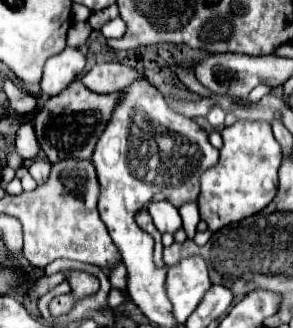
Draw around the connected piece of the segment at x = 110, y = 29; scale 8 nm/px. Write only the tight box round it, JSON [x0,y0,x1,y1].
[102,17,126,39]

